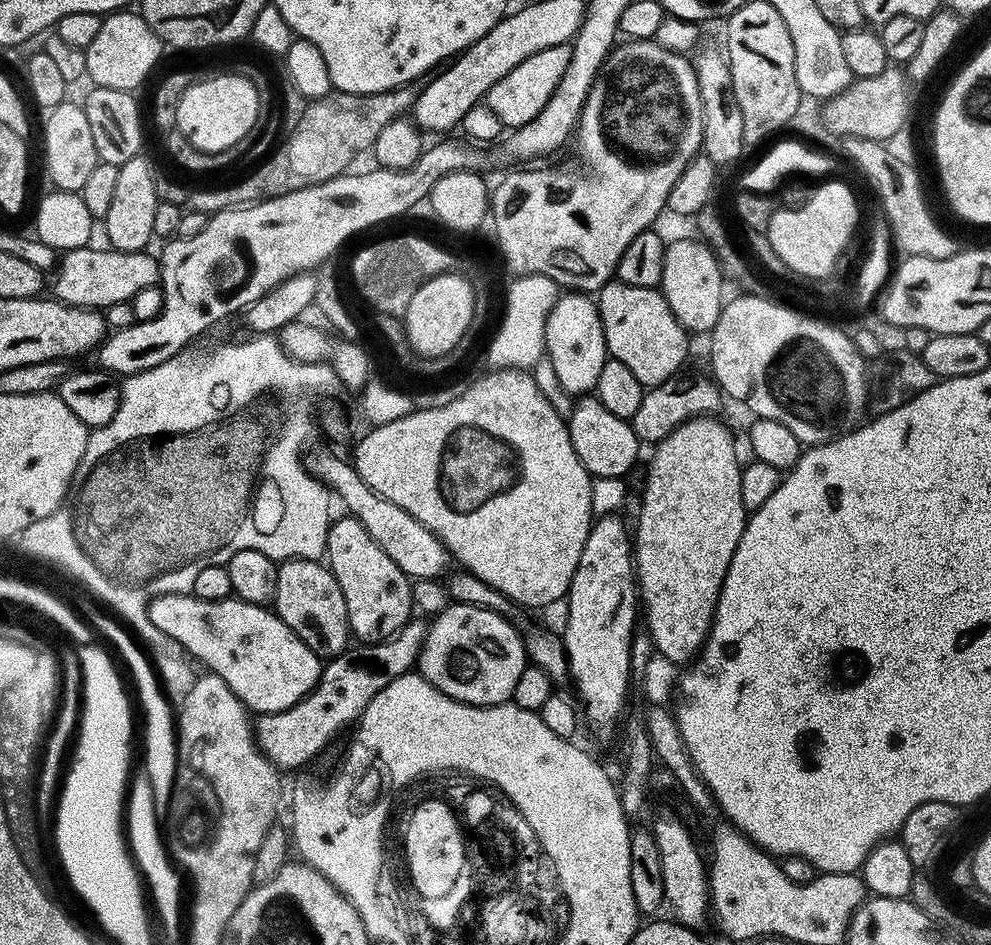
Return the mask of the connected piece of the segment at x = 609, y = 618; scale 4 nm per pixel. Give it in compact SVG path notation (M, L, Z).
M604 514L593 523L590 534L586 538L586 546L582 546L582 558L578 558L578 570L574 570L574 578L568 587L566 605L568 617L562 627L564 649L568 655L568 676L576 683L576 692L580 695L582 716L600 736L611 734L614 724L619 725L625 715L624 703L628 700L628 676L633 675L630 654L632 638L638 625L638 585L634 571L634 540L630 528L620 521L616 514Z

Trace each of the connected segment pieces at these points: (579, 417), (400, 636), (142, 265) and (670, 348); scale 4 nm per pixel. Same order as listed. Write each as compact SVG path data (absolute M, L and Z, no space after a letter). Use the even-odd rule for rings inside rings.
M585 394L575 401L572 413L567 413L566 423L570 442L574 446L574 454L586 466L588 475L595 478L624 478L627 472L636 464L640 456L642 443L636 436L629 421L618 418L618 414L610 414L606 406L597 400L595 395Z
M414 618L389 640L360 644L333 657L321 669L319 682L298 703L286 711L261 713L255 717L253 739L260 752L282 772L300 768L318 755L346 726L359 721L366 706L394 678L407 675L413 669L428 625L426 620Z
M111 246L92 247L75 248L59 257L51 295L60 303L103 310L114 306L114 302L131 302L142 290L159 285L160 262L155 255L148 256L147 251L120 252Z
M609 282L598 293L598 307L600 321L604 331L604 341L608 347L611 359L622 362L644 384L645 389L650 389L656 384L664 383L667 379L677 375L688 356L689 333L678 322L678 318L670 310L664 293L659 288L646 286L626 286L619 282Z

